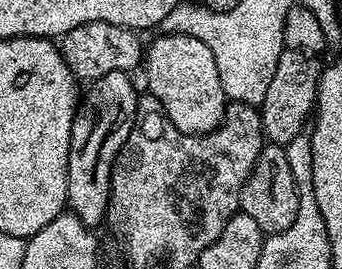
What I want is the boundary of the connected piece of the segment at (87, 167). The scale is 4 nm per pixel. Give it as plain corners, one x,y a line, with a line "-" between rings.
117,71
93,80
89,84
90,92
81,96
78,109
74,112
68,153
66,202
74,216
91,229
103,226
110,200
110,178
114,172
114,163
140,115
138,91
130,78
127,72

